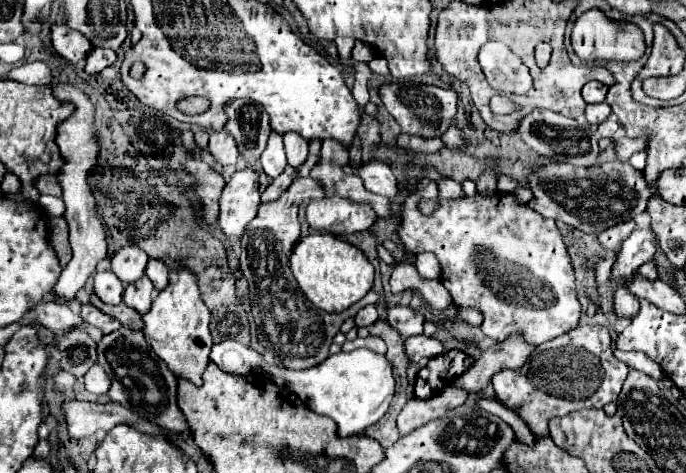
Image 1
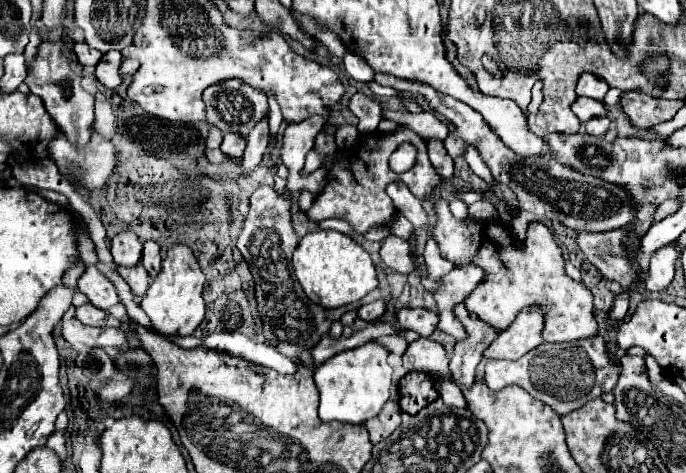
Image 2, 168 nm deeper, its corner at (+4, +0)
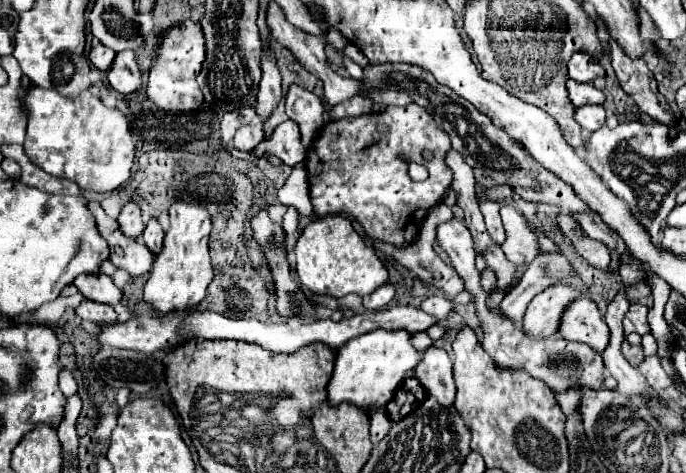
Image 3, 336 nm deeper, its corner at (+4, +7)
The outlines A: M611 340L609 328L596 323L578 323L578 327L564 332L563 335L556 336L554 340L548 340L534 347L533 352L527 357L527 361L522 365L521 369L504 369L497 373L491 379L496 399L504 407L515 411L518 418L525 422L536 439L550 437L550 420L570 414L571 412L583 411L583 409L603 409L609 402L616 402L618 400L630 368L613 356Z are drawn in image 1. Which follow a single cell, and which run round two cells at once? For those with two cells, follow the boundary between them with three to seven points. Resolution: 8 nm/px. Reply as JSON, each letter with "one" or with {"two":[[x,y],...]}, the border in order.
{"A":"one"}

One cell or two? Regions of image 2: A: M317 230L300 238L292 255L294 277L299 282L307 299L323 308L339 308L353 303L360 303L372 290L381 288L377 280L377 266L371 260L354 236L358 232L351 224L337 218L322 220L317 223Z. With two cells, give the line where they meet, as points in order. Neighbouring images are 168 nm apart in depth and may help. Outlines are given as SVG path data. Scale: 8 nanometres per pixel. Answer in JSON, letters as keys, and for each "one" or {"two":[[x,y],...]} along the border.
{"A":{"two":[[318,229],[335,229],[352,238]]}}

